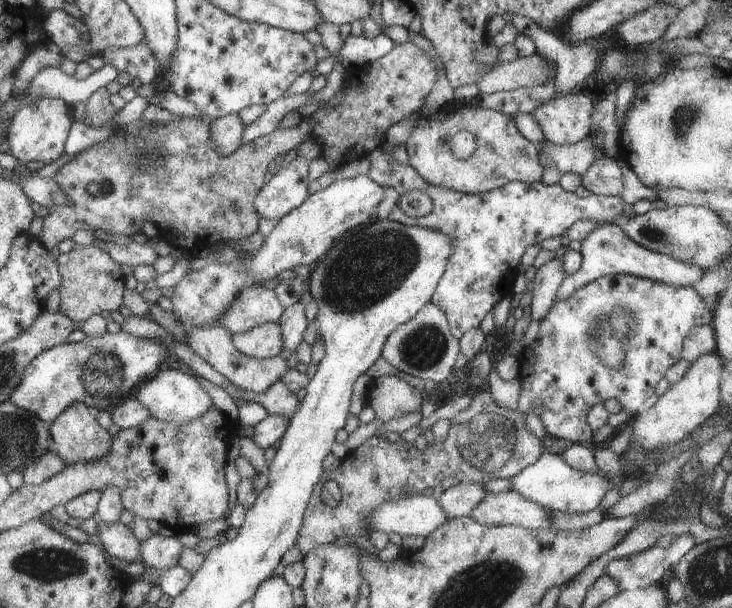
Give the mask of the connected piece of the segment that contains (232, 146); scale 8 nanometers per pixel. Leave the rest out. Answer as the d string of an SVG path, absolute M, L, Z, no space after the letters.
M230 113L213 119L211 122L211 135L219 148L217 151L224 156L231 155L244 143L243 132L246 127L238 113Z

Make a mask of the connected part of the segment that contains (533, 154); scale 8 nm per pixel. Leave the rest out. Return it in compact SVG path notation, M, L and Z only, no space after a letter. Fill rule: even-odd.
M462 104L456 112L448 113L445 109L442 109L426 117L419 116L418 123L414 126L405 144L407 146L409 163L419 172L423 179L426 179L434 186L441 186L459 193L469 195L482 194L504 186L510 181L532 184L543 179L544 166L539 159L540 148L518 131L512 115L505 115L503 112L494 109ZM458 132L468 132L468 134L476 136L478 148L468 158L458 158L458 161L456 161L451 156L452 148L450 148L450 142L454 140L454 136Z

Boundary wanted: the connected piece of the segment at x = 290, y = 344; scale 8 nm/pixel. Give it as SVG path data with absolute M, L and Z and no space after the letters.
M300 300L287 306L280 315L280 324L283 329L284 348L288 355L295 351L303 341L302 336L309 324L309 319L304 313L304 305Z

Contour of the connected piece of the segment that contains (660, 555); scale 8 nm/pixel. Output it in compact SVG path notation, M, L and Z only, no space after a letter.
M691 534L679 535L670 548L649 549L612 559L603 575L610 575L619 583L620 591L633 591L660 584L660 579L696 544Z

